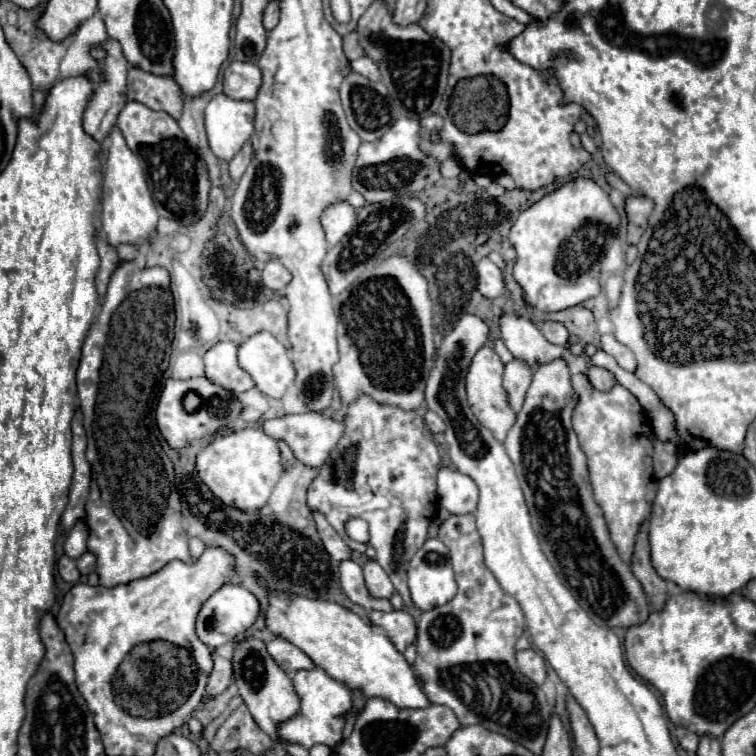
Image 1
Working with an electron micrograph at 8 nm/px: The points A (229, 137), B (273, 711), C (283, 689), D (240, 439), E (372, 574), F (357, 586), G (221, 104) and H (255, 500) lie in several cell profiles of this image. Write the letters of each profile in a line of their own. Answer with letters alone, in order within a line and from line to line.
A G
B C
D H
E
F

